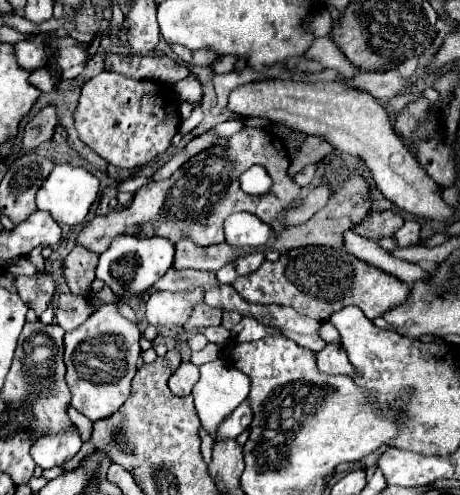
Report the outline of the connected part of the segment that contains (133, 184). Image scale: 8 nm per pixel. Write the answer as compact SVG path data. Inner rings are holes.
M142 176L140 178L128 178L128 180L120 182L116 188L118 188L118 192L136 192L138 186L146 185L148 181L147 177Z

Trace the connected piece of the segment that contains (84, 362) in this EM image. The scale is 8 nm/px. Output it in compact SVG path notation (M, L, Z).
M100 304L96 312L80 324L74 332L64 336L64 362L66 382L72 392L72 406L88 416L92 422L114 414L130 394L130 382L138 368L140 358L140 330L134 322L118 312L118 306Z

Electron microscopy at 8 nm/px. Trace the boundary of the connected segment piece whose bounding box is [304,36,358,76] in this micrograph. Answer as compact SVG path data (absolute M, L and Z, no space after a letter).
M316 38L312 42L312 46L304 52L304 56L308 60L316 60L326 68L336 68L338 72L342 72L344 76L356 76L358 70L350 68L350 64L346 62L346 58L338 52L338 48L334 48L334 44L330 44L330 38Z

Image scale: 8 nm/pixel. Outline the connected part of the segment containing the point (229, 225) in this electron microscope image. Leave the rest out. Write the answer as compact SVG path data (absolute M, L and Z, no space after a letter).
M230 214L224 220L224 236L232 246L262 246L274 234L268 224L258 220L258 216Z

